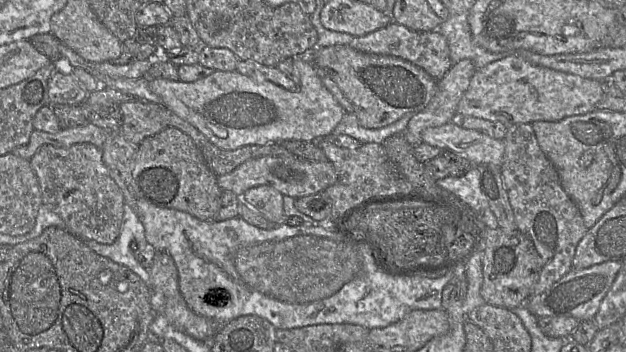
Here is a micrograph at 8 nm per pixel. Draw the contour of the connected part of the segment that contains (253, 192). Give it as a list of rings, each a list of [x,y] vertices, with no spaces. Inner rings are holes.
[[[271,186],[250,188],[242,195],[242,200],[274,224],[284,218],[283,195]]]

